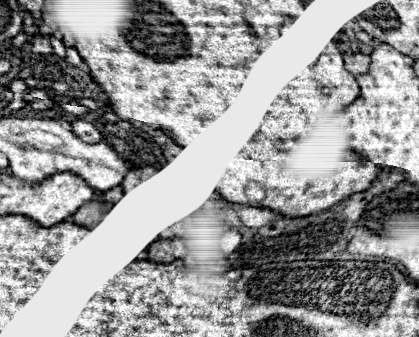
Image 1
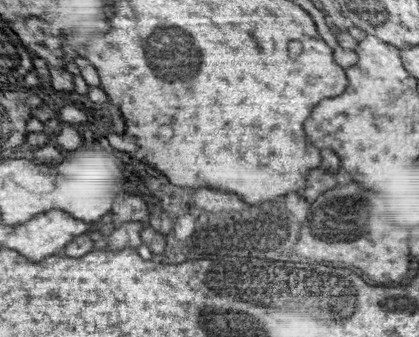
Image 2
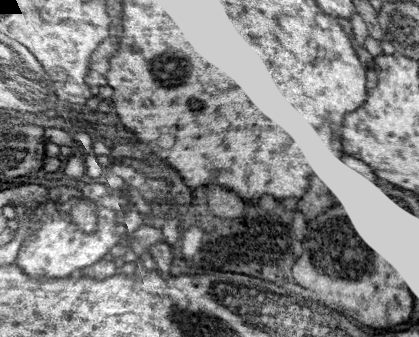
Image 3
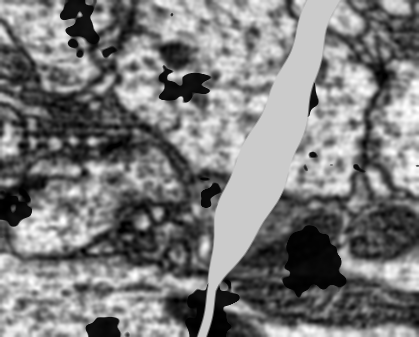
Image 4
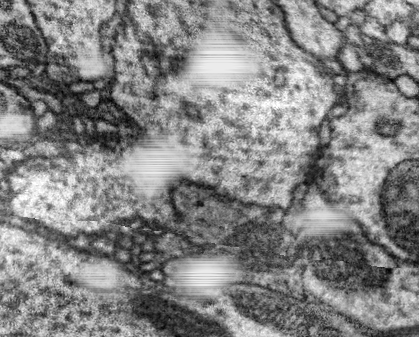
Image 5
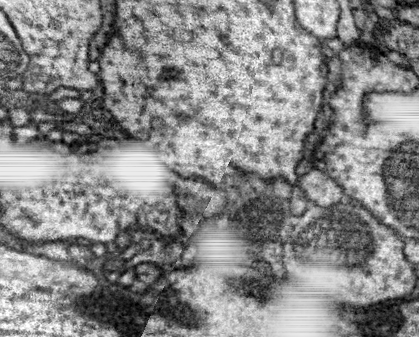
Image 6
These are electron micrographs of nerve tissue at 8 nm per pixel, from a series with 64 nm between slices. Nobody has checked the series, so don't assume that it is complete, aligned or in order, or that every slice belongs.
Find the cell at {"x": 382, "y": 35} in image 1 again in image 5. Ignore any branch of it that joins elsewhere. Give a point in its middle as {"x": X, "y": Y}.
{"x": 393, "y": 60}

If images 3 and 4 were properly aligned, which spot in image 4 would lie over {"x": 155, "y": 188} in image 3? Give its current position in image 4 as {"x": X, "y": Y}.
{"x": 161, "y": 181}

